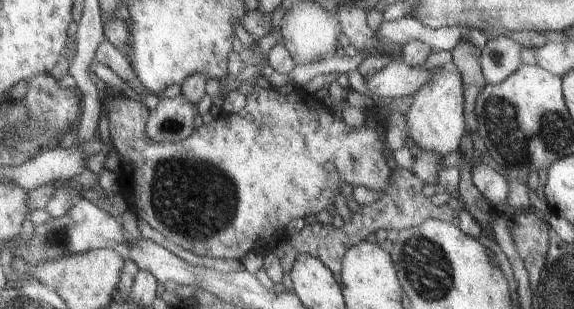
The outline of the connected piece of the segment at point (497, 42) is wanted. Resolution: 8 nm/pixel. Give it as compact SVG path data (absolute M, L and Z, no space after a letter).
M508 36L489 38L481 48L480 65L487 83L498 83L513 74L521 64L523 46Z

